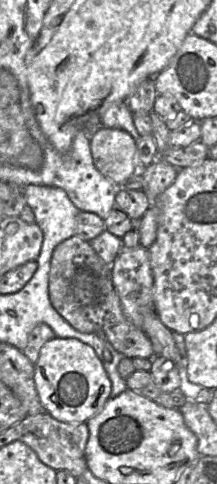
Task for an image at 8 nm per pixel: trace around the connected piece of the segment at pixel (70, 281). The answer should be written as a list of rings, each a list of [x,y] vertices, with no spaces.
[[[72,236],[53,251],[49,273],[49,299],[55,310],[76,330],[105,338],[114,349],[128,358],[152,358],[153,345],[146,333],[134,326],[125,316],[119,296],[112,282],[111,265],[97,254],[87,240]]]

